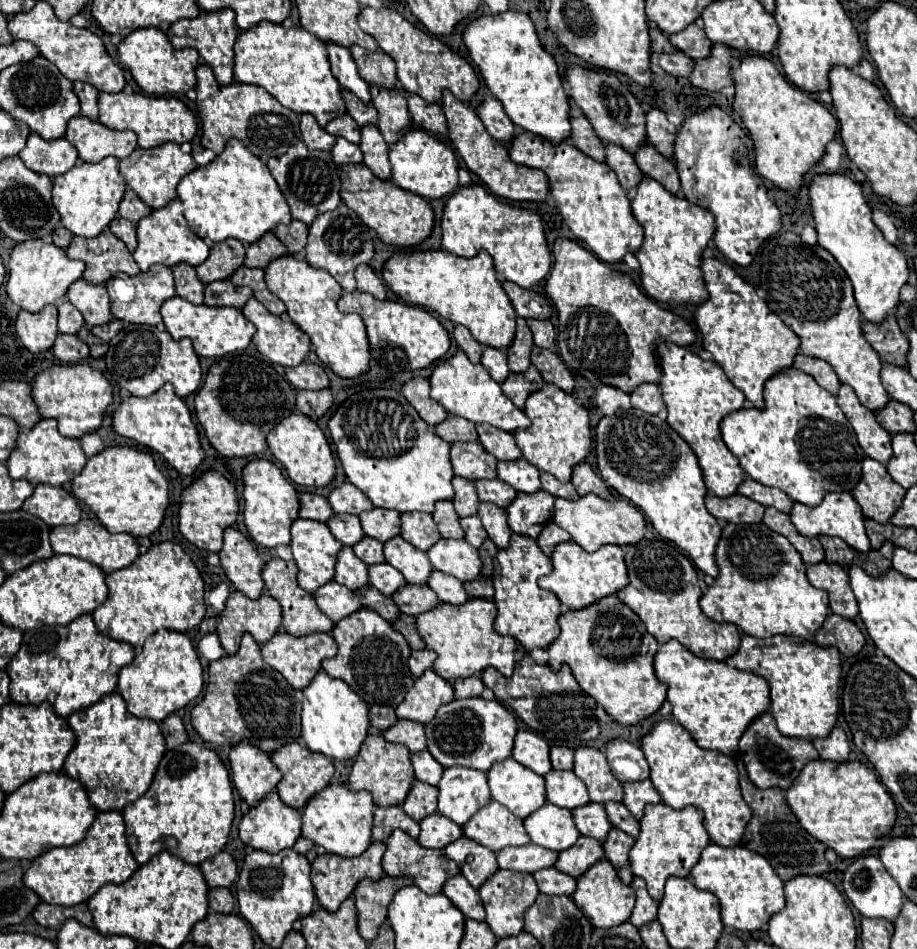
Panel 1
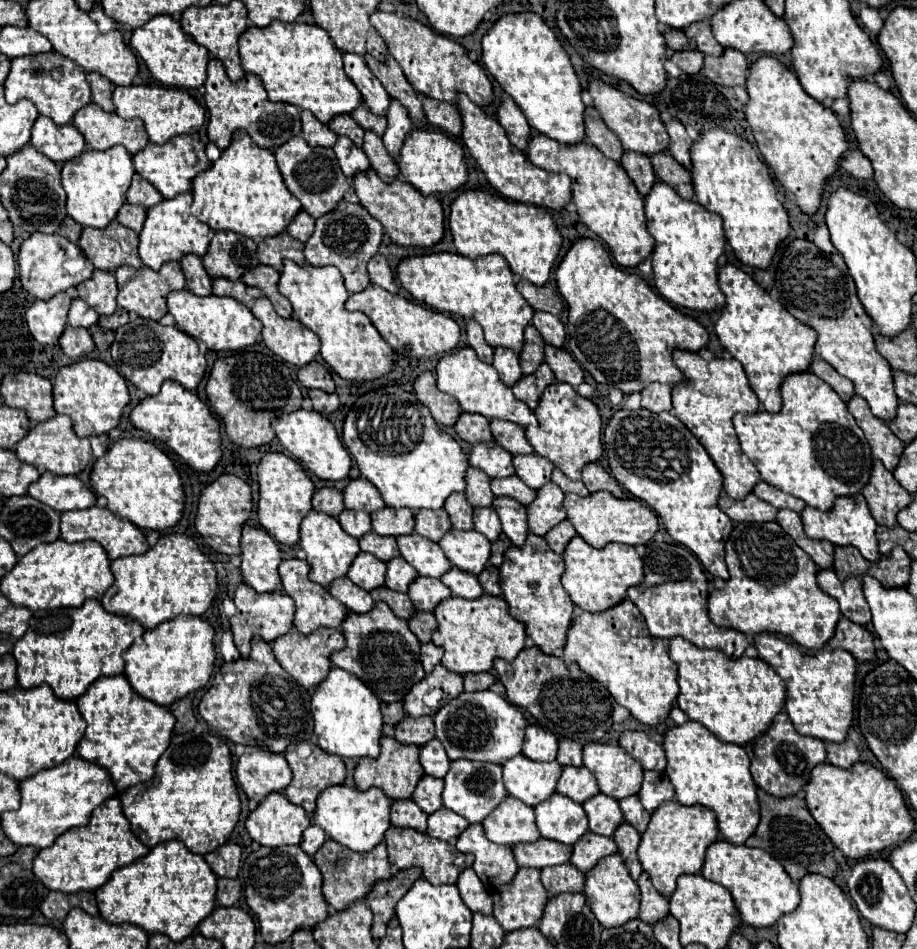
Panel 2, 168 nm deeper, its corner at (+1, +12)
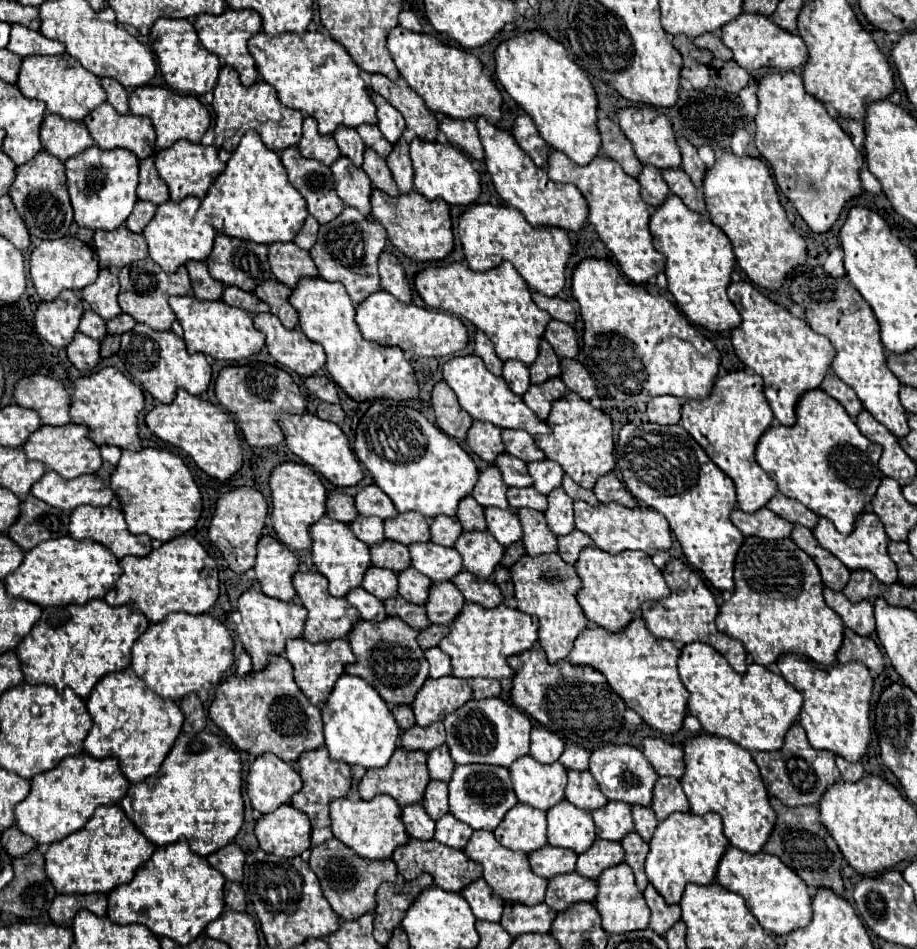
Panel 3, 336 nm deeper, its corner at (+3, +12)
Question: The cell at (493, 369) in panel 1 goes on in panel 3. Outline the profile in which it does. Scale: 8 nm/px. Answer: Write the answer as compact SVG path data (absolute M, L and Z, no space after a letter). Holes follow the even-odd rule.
M508 360L504 362L504 374L502 378L510 384L510 388L518 394L518 396L524 396L528 386L530 386L530 374L528 374L528 368L524 364L518 364L514 360Z

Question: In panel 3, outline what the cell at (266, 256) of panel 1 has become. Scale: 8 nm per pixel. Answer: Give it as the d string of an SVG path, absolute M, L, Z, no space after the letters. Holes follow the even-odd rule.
M278 242L270 246L270 266L278 282L288 288L296 288L300 278L316 278L318 268L306 250L298 248L294 242Z

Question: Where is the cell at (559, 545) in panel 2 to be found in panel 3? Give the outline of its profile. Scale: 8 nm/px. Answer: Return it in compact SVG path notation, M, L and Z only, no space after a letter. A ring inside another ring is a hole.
M574 530L570 536L558 536L558 554L566 564L576 564L582 548L590 546L592 540L580 530Z

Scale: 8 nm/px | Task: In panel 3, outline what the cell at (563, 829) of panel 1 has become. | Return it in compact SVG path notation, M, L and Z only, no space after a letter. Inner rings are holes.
M562 800L548 810L548 842L552 846L586 852L596 840L596 826L588 810L576 808L568 800Z

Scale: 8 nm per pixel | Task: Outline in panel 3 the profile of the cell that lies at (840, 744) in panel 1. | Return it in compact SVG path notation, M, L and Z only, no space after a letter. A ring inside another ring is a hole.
M838 756L836 758L836 764L838 764L838 768L842 772L842 778L846 782L858 782L864 776L864 768L862 768L860 762L858 764L852 764L852 762L848 762L848 760L844 760L844 758Z

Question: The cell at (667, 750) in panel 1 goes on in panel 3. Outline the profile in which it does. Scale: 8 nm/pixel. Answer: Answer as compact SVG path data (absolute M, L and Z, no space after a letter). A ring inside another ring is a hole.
M700 734L686 740L684 760L686 772L680 784L688 796L690 810L698 816L708 812L720 814L724 820L724 836L732 846L748 854L762 852L762 846L768 842L774 830L776 812L770 806L766 784L760 778L760 770L754 764L752 754L728 738Z

